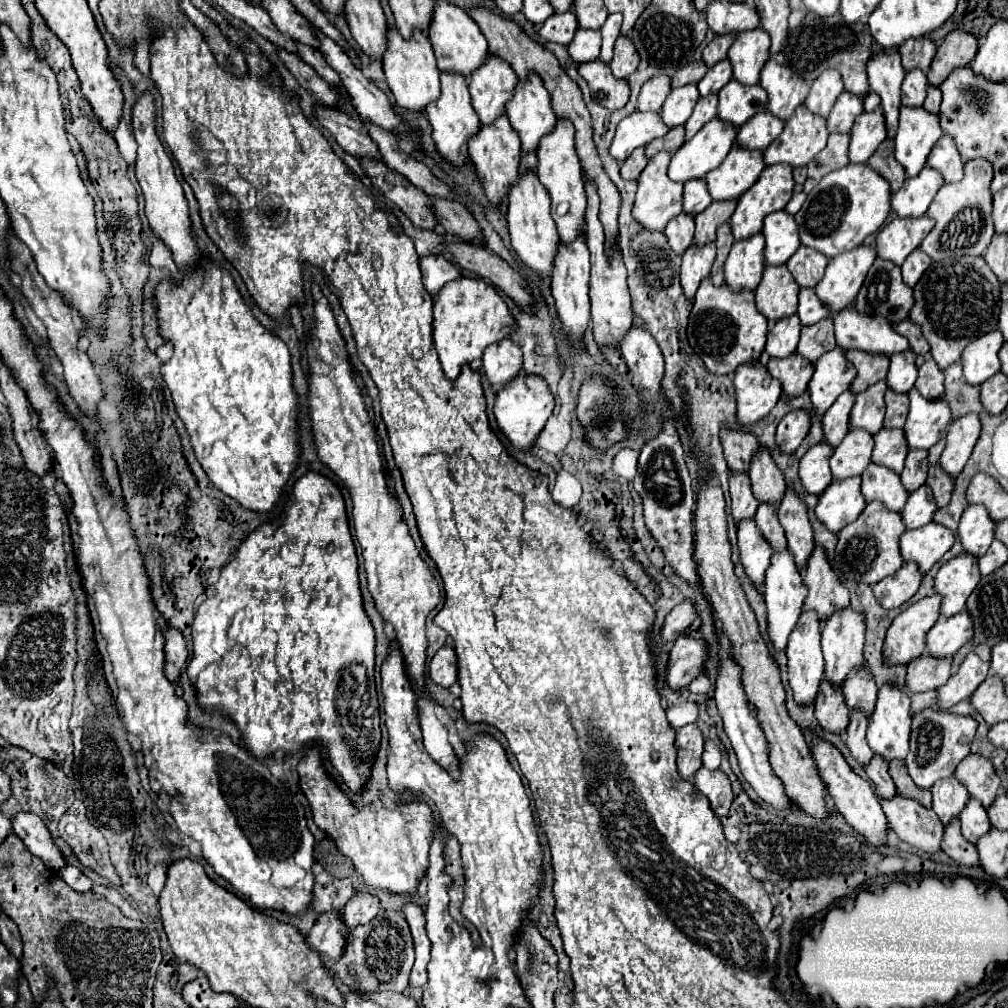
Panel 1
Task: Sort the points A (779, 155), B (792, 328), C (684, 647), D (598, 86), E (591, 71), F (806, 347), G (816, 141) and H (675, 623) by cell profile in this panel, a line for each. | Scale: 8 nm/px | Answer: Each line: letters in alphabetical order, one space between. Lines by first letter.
A G
B
C
D E
F
H

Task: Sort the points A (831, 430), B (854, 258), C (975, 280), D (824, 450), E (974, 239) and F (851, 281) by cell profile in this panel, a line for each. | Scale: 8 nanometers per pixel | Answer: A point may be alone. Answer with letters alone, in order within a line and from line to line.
A
B F
C
D
E

